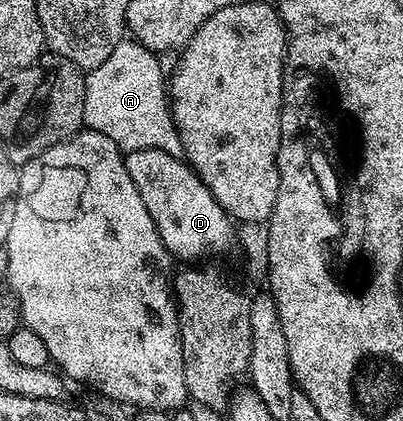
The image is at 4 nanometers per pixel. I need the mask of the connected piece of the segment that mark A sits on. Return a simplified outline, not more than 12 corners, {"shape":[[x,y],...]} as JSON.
{"shape":[[120,41],[82,88],[85,126],[119,151],[182,142],[159,56]]}

